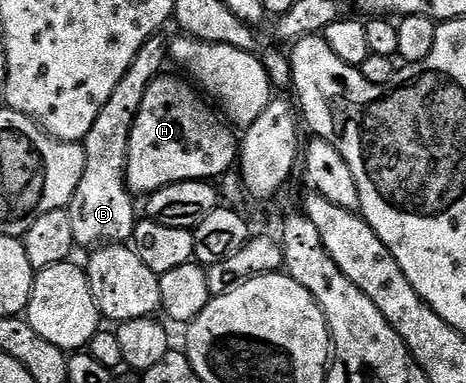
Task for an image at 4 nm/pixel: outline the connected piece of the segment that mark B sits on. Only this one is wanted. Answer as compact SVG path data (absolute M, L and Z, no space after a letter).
M162 31L155 33L148 39L148 43L144 43L144 47L140 47L140 51L136 51L132 67L128 67L124 79L116 83L112 99L108 99L108 103L100 107L100 115L96 115L96 123L92 123L92 131L88 131L84 142L86 151L84 175L68 206L75 246L101 247L126 243L134 236L135 198L126 183L128 143L132 135L132 123L136 123L140 103L144 103L144 91L148 91L148 87L165 70L162 68L168 65L170 41L166 35Z

